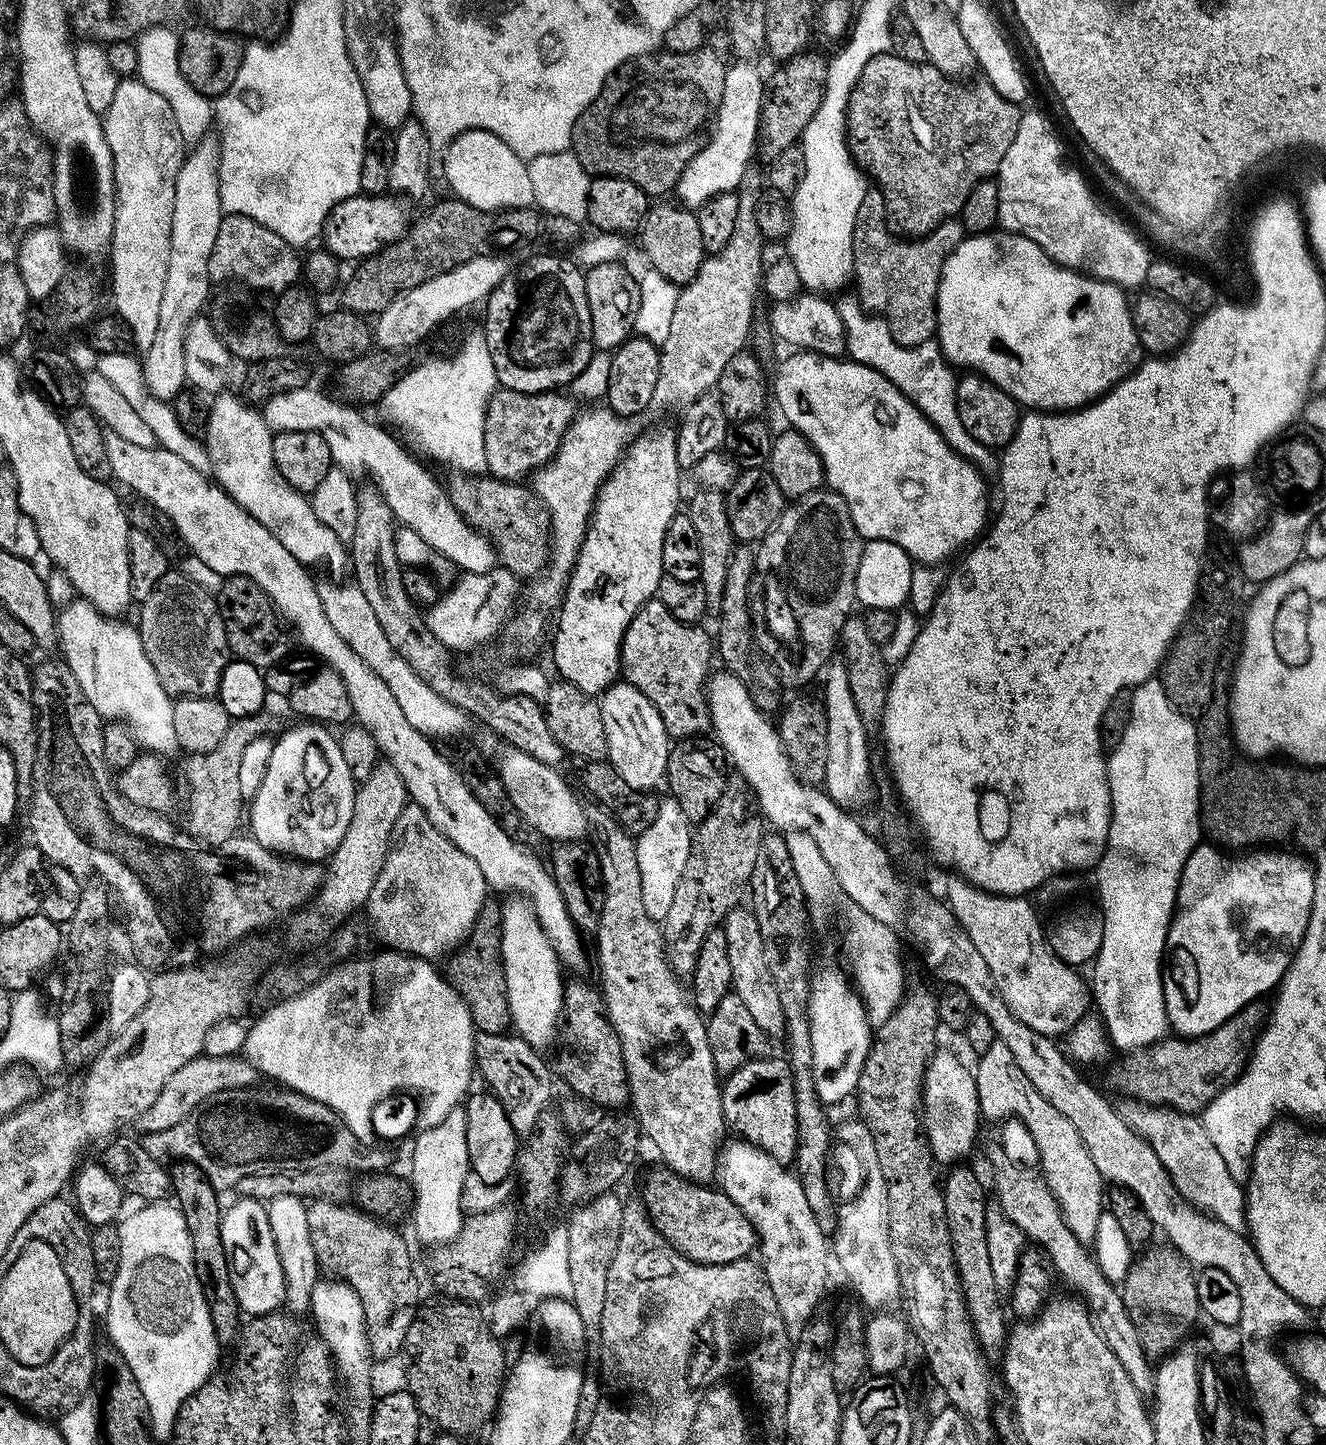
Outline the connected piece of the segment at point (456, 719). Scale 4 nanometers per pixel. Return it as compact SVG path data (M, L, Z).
M322 582L317 585L317 590L319 600L322 602L323 613L326 614L330 626L334 627L338 636L362 658L372 672L386 682L386 686L390 688L394 699L398 701L398 706L402 709L402 714L406 715L410 726L414 726L419 733L431 740L463 734L464 720L466 721L465 712L457 708L455 704L446 701L441 695L436 694L408 666L408 662L392 650L371 605L357 585L350 582L349 584L334 584L332 582L323 584Z

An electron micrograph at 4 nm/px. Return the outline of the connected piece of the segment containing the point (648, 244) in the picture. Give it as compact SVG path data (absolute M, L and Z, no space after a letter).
M656 202L649 207L644 222L638 229L638 237L640 236L640 244L648 255L650 268L670 283L683 286L696 277L702 262L706 259L702 230L698 227L695 211L677 206L675 203L664 203L668 202Z

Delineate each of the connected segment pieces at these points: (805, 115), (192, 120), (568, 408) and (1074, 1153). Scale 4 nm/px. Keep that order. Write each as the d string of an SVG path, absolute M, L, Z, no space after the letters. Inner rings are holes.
M805 50L794 59L787 61L784 68L776 76L776 97L764 103L760 111L760 127L762 139L758 144L758 156L764 162L778 158L787 147L795 145L804 135L810 118L814 118L814 110L822 102L824 83L828 74L827 59L823 59L813 50Z
M165 24L152 26L139 34L135 41L138 50L136 76L150 90L157 91L162 98L166 98L166 102L170 102L170 108L174 112L174 118L178 122L178 130L181 131L182 138L185 143L194 144L209 131L214 118L214 110L209 97L194 90L182 74L178 66L180 35L172 29L174 28L171 25Z
M497 387L488 399L488 405L484 410L484 453L486 454L487 473L493 479L505 482L518 482L531 475L537 468L551 460L558 450L560 440L564 436L568 425L578 415L577 401L563 391L554 392L519 392L509 388ZM504 400L520 400L520 405L512 404L504 408Z
M1014 1063L982 1065L978 1071L978 1087L980 1115L985 1121L1017 1116L1015 1119L1026 1126L1032 1135L1038 1167L1062 1210L1066 1226L1070 1226L1074 1236L1085 1246L1091 1245L1096 1239L1100 1213L1106 1208L1106 1181L1098 1166L1094 1166L1094 1158L1090 1158L1078 1130L1074 1130L1074 1122L1062 1118L1062 1114L1058 1114L1058 1110L1054 1110L1054 1106L1050 1106L1034 1086L1030 1086L1030 1078L1026 1078Z

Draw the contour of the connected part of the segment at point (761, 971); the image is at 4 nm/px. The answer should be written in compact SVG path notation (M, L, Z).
M738 906L730 910L722 927L726 934L726 950L730 954L731 991L736 992L738 998L742 998L746 1010L750 1010L751 1016L754 1017L754 1022L762 1026L762 1030L769 1038L783 1037L785 1022L782 1006L776 996L776 988L772 984L770 968L766 962L766 946L763 945L762 933L753 909L748 906Z

